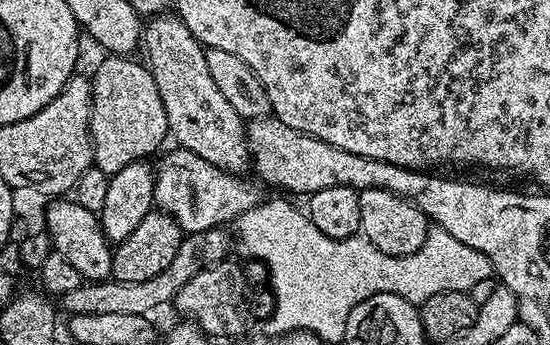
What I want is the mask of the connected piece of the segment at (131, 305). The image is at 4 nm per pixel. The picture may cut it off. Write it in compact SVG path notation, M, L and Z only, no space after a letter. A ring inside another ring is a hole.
M225 228L209 229L199 233L187 233L180 243L180 251L176 251L176 259L160 271L160 275L152 275L152 279L144 279L140 283L124 283L107 279L105 281L86 281L80 287L64 294L67 314L70 315L140 315L145 317L153 314L153 309L161 305L169 306L174 297L200 271L209 265L218 265L227 260L226 253L232 249L232 237Z

